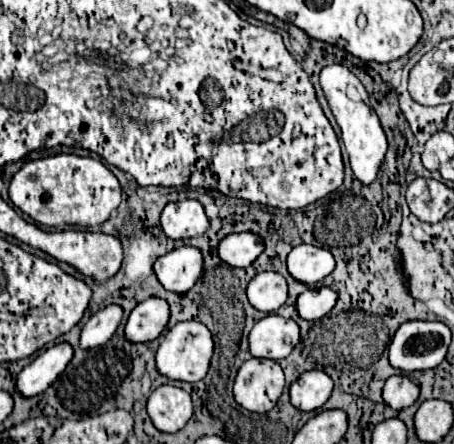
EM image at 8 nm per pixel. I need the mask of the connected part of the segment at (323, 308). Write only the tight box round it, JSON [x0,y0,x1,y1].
[297,287,337,321]

